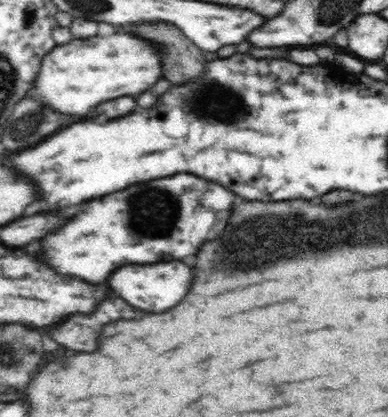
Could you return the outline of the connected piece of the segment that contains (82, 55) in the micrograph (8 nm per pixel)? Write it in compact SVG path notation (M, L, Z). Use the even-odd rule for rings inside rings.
M116 32L109 36L94 35L84 40L73 38L68 44L54 47L44 56L29 94L62 114L86 114L100 102L142 94L160 78L160 47L138 35Z

